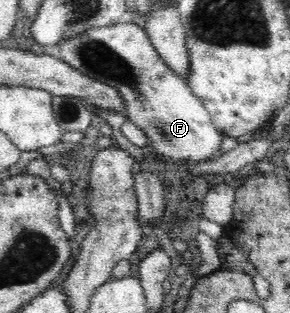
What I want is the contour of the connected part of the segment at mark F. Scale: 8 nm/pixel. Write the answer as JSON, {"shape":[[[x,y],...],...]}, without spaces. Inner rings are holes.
{"shape":[[[126,19],[108,27],[91,27],[81,34],[60,40],[59,44],[49,51],[93,80],[115,87],[125,99],[128,119],[144,131],[148,137],[148,149],[160,155],[164,161],[196,164],[222,155],[220,149],[224,135],[215,128],[206,106],[194,95],[189,84],[166,65],[147,36],[147,32],[137,24]]]}

